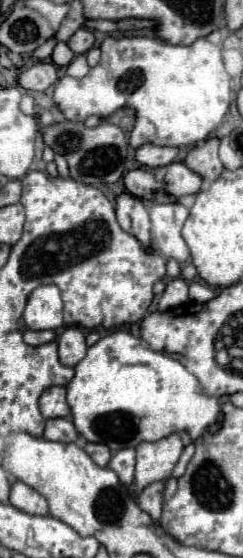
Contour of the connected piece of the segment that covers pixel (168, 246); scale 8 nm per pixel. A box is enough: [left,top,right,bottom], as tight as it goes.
[150,203,190,263]

